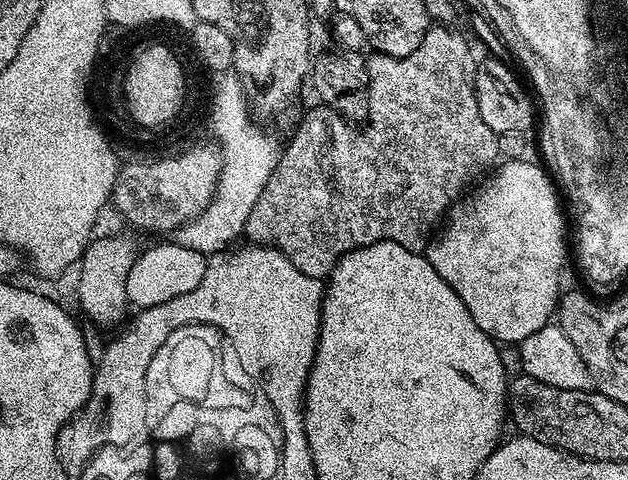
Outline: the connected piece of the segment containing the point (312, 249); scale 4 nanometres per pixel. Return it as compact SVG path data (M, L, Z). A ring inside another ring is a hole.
M445 24L430 25L429 30L423 36L423 44L419 44L419 48L415 48L415 52L411 52L411 56L396 58L376 52L370 53L370 58L367 58L363 66L364 73L369 73L369 88L367 87L369 115L364 125L360 126L350 122L329 105L317 104L314 110L306 112L305 119L298 124L297 131L293 134L293 139L286 146L284 143L277 159L277 167L271 174L271 180L267 182L267 188L263 190L263 196L259 196L259 200L255 202L251 216L247 216L244 237L250 243L278 250L283 256L287 256L287 260L291 260L291 264L295 264L295 268L299 272L318 280L328 279L335 264L343 255L376 242L403 244L403 248L418 252L424 251L428 247L431 235L434 233L433 225L437 221L438 225L446 217L449 207L458 201L470 189L471 184L476 183L499 158L497 153L498 135L491 128L487 128L487 124L483 124L483 116L479 116L477 93L473 87L475 73L473 54L469 51L464 36L449 29L453 28Z

